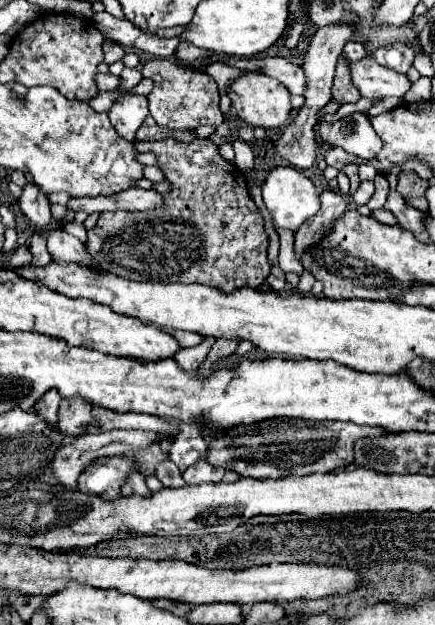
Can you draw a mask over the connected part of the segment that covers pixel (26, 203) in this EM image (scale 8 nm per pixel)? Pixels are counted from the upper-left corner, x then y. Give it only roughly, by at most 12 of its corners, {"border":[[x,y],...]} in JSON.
{"border":[[33,183],[19,197],[23,213],[47,231],[49,199]]}

